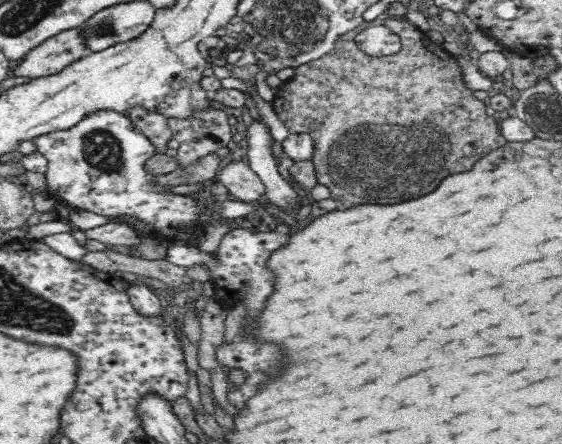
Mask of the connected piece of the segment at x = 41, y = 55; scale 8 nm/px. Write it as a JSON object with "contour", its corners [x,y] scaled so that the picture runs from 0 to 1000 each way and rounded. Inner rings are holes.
{"contour":[[[149,56],[109,70],[55,110],[30,146],[28,173],[59,180],[93,171],[112,160],[125,142],[146,133],[153,110],[146,65]]]}

